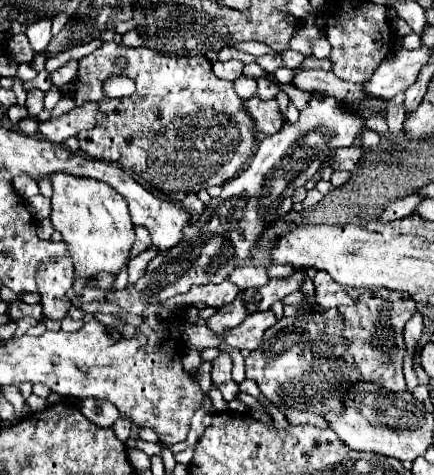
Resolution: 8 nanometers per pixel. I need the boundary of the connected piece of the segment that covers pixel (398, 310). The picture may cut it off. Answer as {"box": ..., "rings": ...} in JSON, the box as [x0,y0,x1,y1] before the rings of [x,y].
{"box":[314,273,416,391],"rings":[[[326,273],[318,275],[318,285],[316,279],[314,287],[316,287],[316,301],[320,307],[330,309],[336,307],[340,313],[344,313],[344,319],[348,323],[348,339],[352,339],[352,355],[356,355],[356,363],[358,369],[362,373],[364,381],[374,381],[382,387],[386,387],[388,391],[404,391],[406,389],[406,381],[404,381],[404,373],[402,373],[402,361],[406,355],[406,347],[404,347],[404,325],[406,321],[416,313],[416,303],[412,303],[412,299],[408,299],[408,295],[400,295],[400,291],[384,291],[384,289],[350,289],[334,283]]]}

